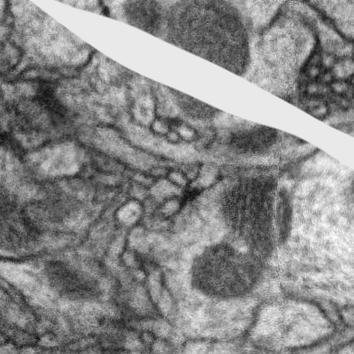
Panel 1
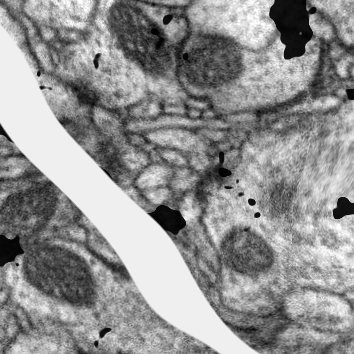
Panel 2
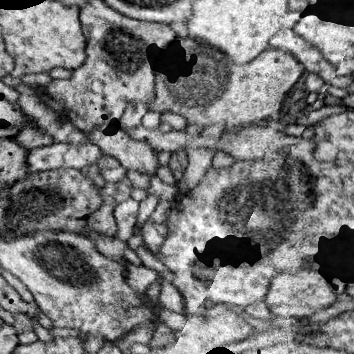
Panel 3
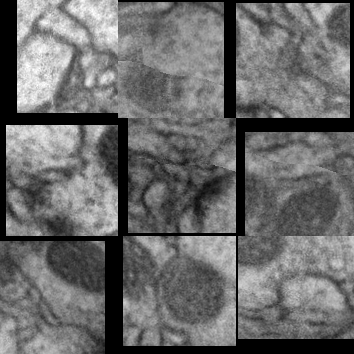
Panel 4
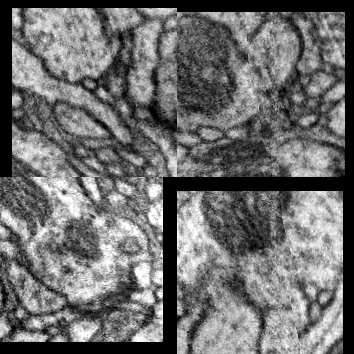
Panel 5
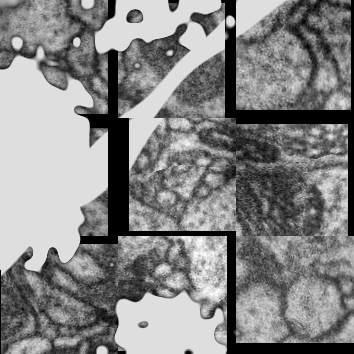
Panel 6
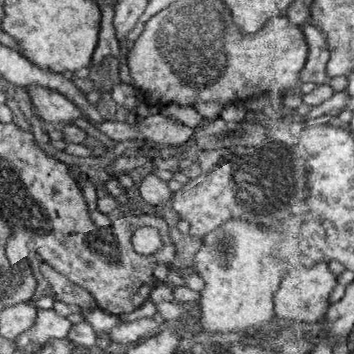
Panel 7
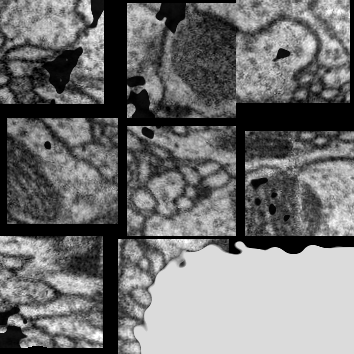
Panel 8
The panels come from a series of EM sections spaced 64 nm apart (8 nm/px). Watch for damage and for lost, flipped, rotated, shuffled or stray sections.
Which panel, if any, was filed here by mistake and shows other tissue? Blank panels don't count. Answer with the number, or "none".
none

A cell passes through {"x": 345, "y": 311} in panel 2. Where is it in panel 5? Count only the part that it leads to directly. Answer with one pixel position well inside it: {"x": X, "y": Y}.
{"x": 286, "y": 336}

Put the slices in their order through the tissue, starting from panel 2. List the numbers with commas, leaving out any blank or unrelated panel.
2, 4, 3, 1, 8, 6, 5, 7

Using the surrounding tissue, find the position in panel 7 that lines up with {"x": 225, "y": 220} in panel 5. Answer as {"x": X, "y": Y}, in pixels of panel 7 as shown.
{"x": 252, "y": 193}

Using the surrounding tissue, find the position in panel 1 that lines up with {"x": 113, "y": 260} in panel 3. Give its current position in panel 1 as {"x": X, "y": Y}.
{"x": 112, "y": 268}

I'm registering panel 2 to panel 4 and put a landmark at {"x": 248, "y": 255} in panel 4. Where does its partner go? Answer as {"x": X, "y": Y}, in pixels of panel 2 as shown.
{"x": 245, "y": 265}

